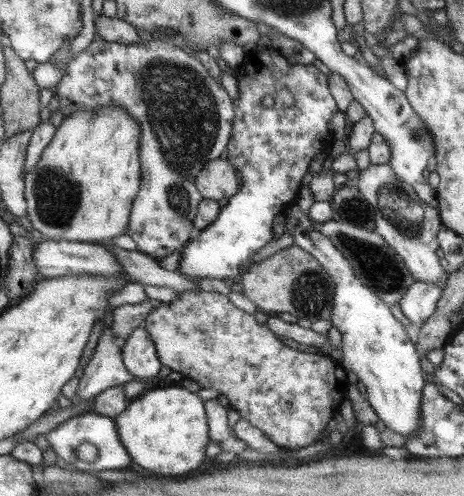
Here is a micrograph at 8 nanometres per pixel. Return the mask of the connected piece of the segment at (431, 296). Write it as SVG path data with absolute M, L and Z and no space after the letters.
M415 281L399 300L400 310L412 325L422 324L434 314L443 288L434 283Z

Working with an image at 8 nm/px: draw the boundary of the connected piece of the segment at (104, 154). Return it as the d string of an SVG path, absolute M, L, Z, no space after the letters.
M106 107L65 118L40 164L27 177L29 220L49 240L106 244L131 232L132 207L142 185L140 127L130 111Z

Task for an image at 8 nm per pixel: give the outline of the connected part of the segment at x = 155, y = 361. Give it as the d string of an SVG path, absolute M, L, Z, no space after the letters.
M144 327L137 328L127 340L125 361L134 378L154 378L162 368L162 360L151 334Z

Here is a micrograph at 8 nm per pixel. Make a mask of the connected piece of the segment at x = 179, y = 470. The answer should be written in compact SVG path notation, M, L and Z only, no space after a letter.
M160 386L148 391L132 399L129 407L115 419L119 426L120 438L124 440L124 446L128 446L128 452L132 454L132 462L148 472L154 472L158 476L178 476L196 470L204 460L204 450L210 442L206 402L202 402L197 393L188 391L182 386Z

